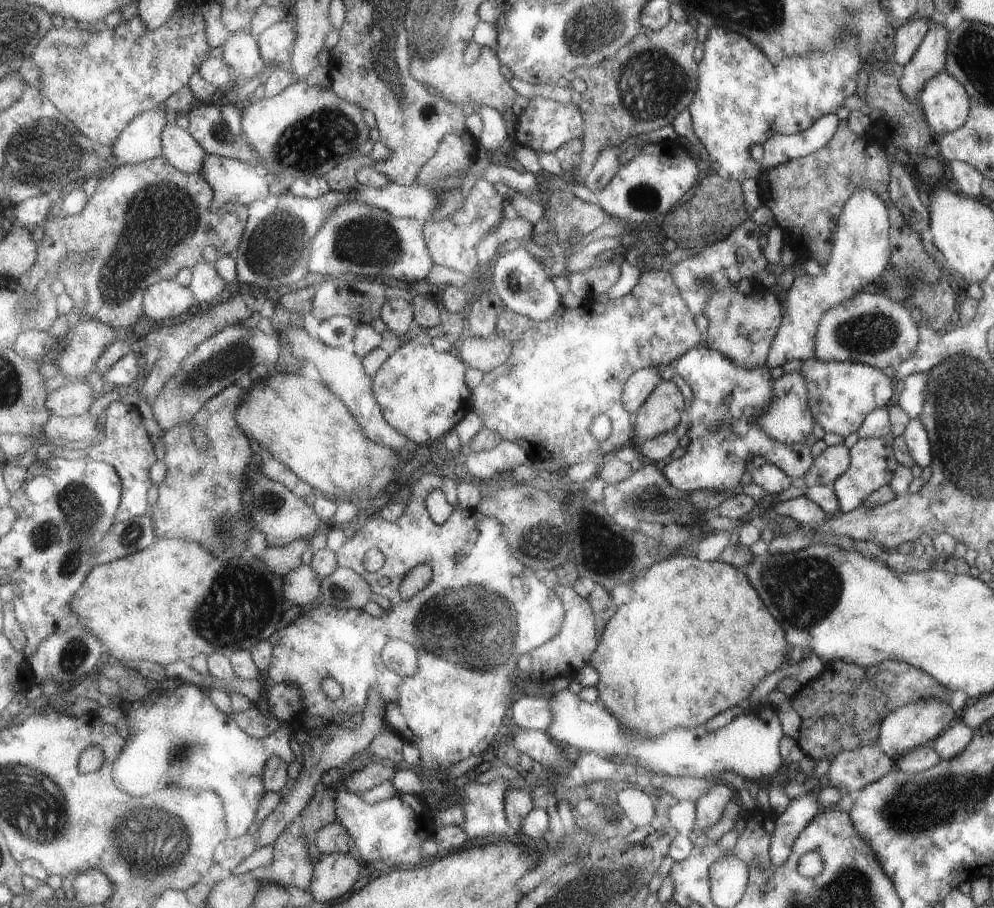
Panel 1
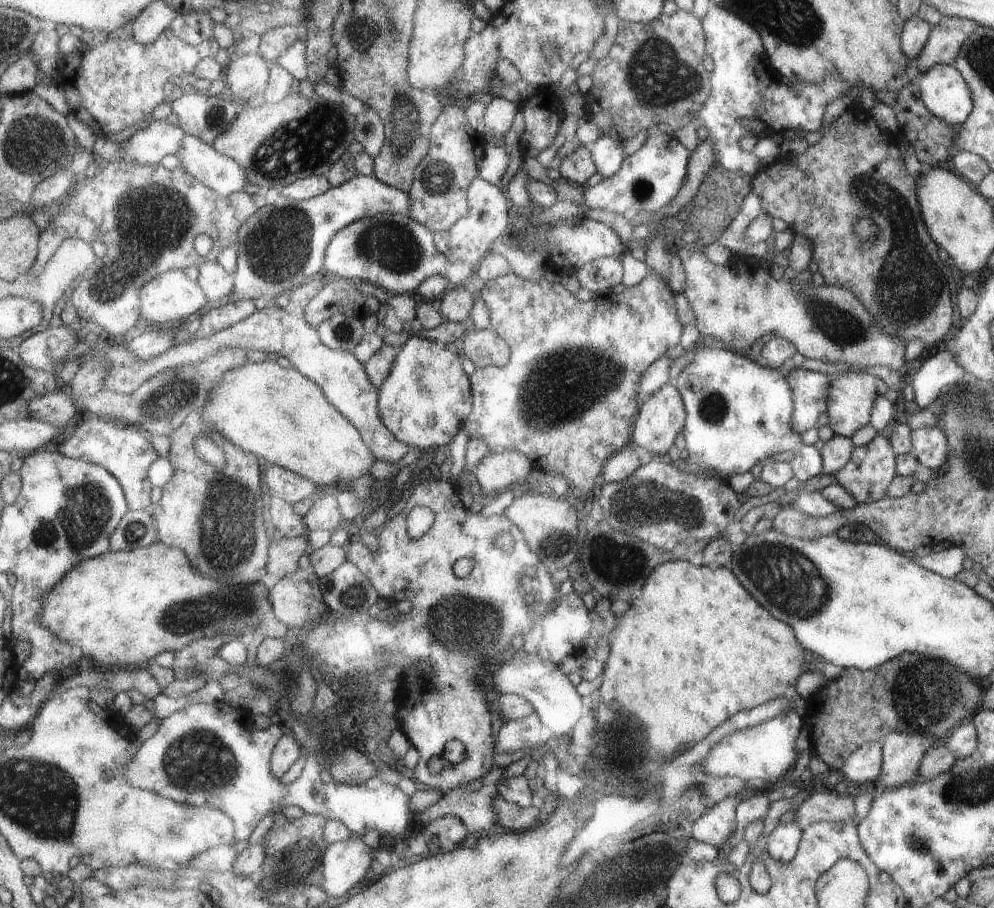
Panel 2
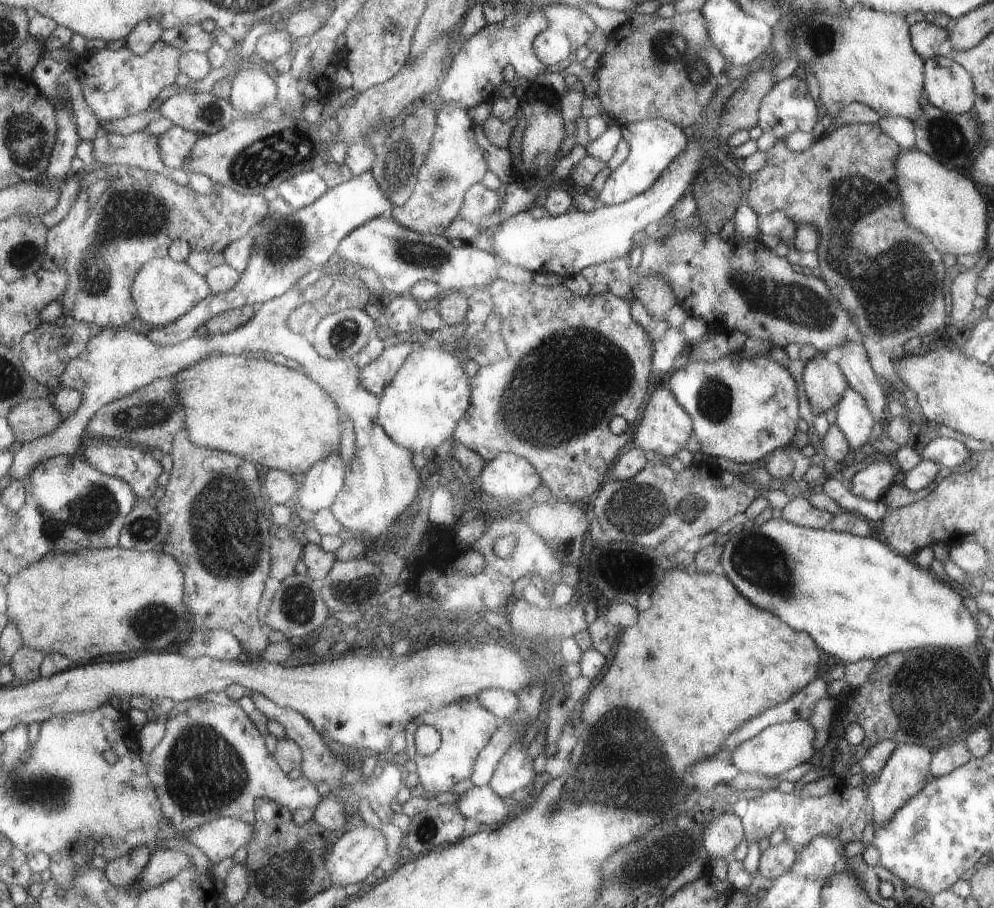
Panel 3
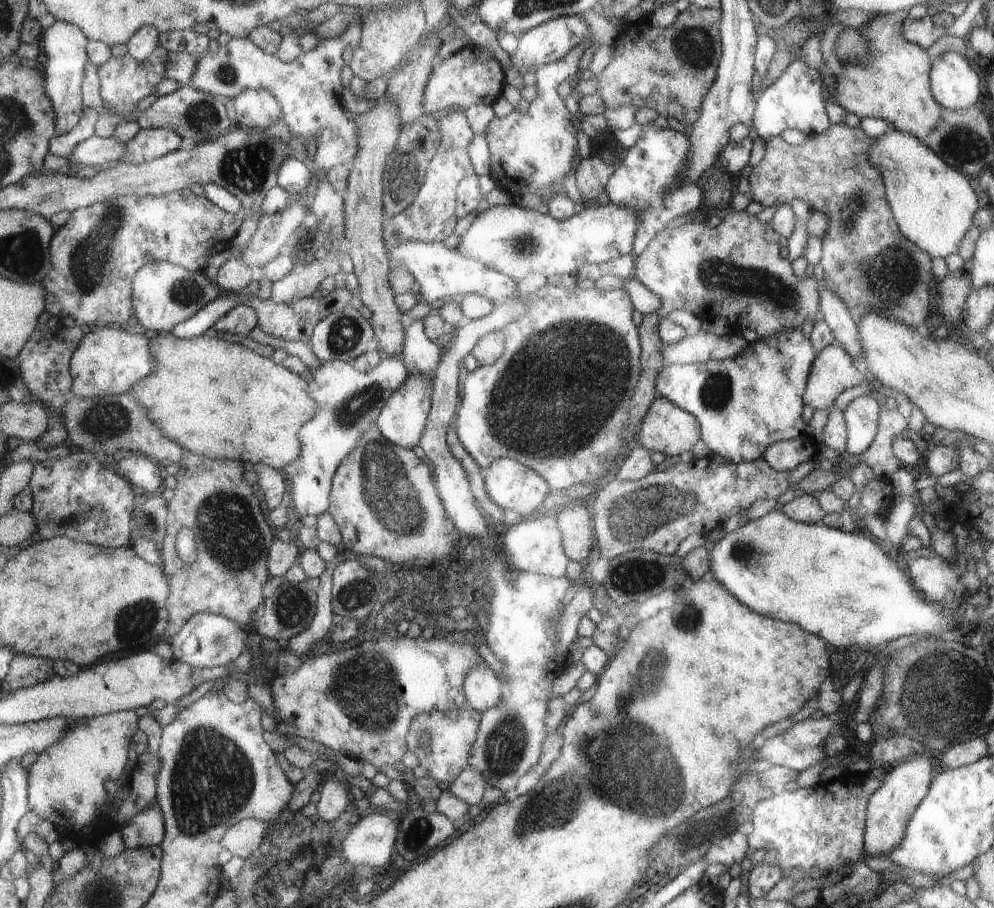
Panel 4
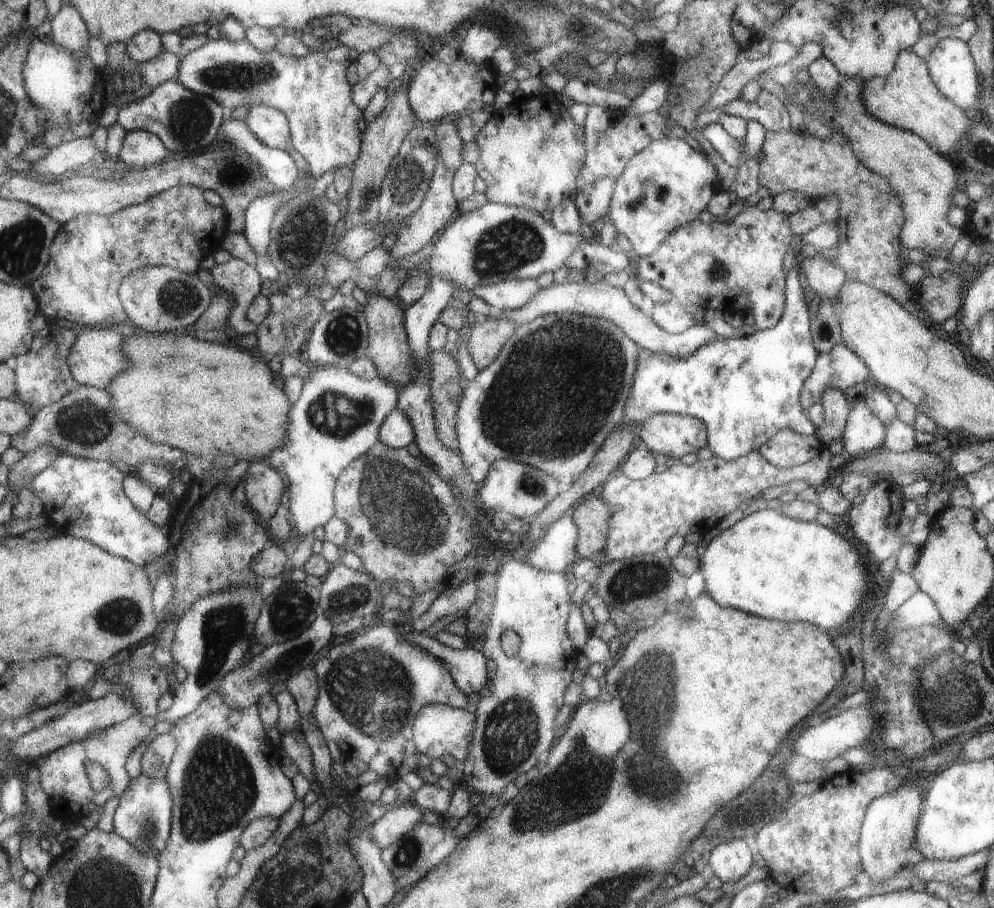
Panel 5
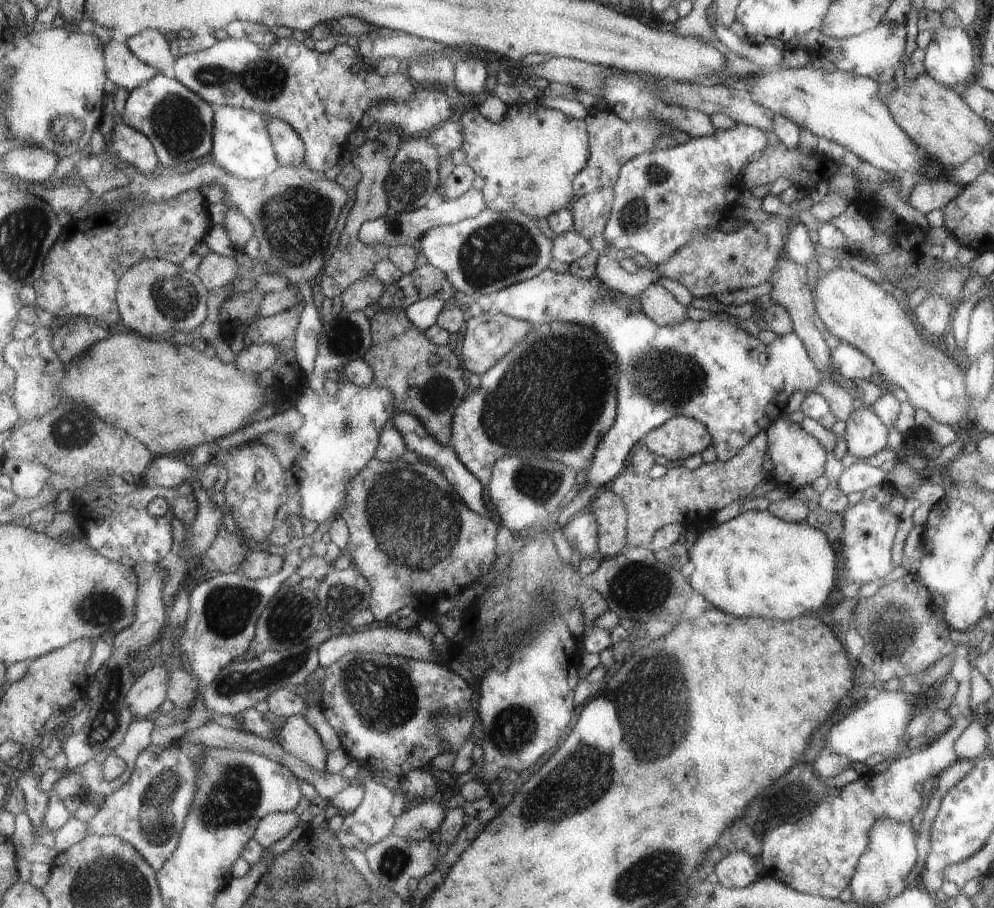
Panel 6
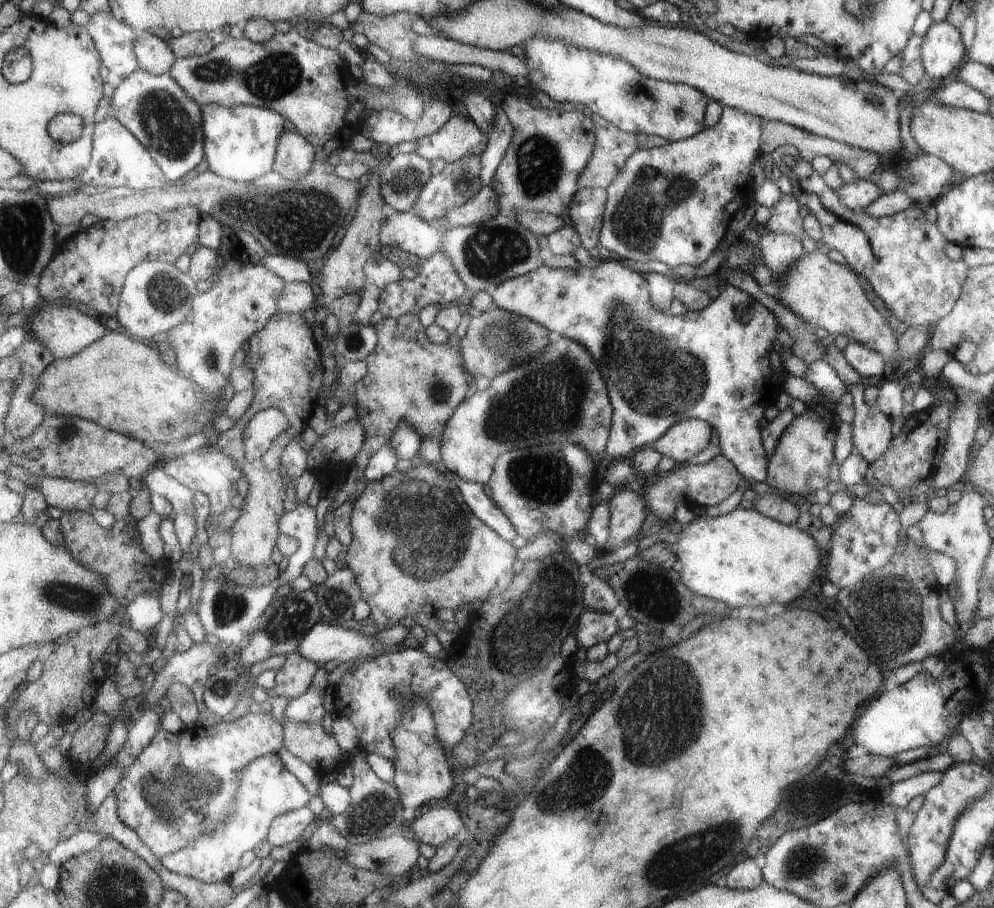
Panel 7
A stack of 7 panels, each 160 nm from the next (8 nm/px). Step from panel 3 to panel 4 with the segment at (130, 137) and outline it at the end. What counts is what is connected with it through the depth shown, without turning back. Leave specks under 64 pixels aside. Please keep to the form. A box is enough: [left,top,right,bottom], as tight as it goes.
[69,134,126,170]

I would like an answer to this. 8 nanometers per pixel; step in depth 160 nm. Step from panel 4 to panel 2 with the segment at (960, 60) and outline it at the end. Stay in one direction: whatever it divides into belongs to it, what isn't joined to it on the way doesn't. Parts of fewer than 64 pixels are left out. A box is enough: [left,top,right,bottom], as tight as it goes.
[919,64,973,125]

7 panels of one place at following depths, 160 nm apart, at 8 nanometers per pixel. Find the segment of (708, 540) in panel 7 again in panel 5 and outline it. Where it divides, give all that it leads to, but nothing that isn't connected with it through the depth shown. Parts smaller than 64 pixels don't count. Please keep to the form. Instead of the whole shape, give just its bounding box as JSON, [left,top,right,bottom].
[699,508,871,630]

